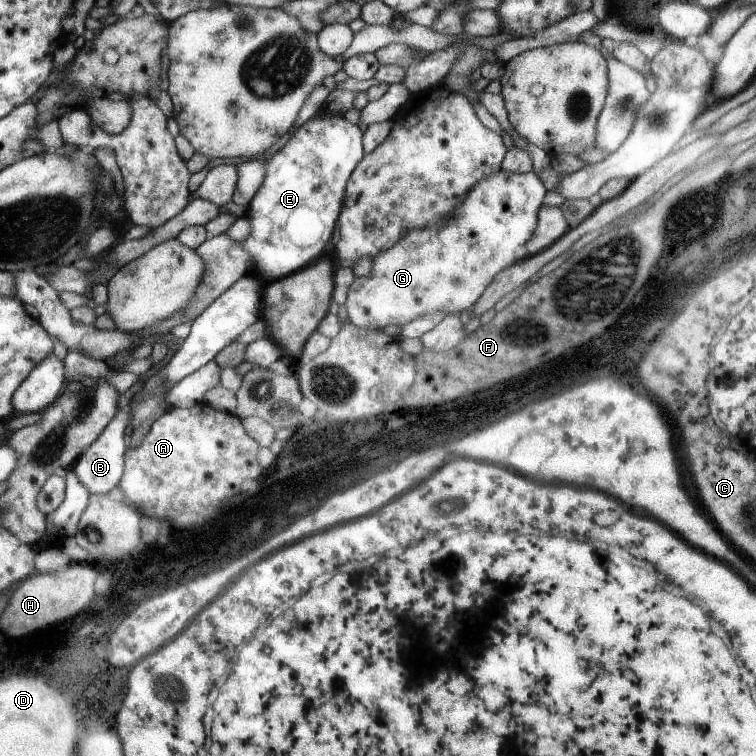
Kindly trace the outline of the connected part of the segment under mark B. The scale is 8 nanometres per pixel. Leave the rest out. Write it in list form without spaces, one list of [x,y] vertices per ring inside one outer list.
[[[130,402],[125,409],[119,409],[119,412],[114,414],[114,417],[107,423],[106,428],[98,434],[98,437],[90,444],[89,448],[85,449],[70,467],[78,481],[87,489],[90,495],[107,494],[121,478],[124,463],[123,453],[126,449],[122,438],[127,432],[129,415]]]

